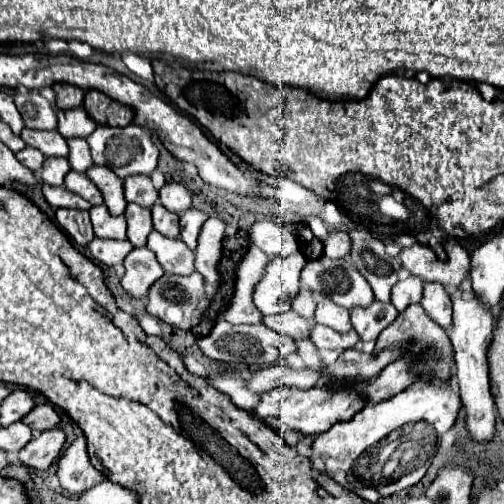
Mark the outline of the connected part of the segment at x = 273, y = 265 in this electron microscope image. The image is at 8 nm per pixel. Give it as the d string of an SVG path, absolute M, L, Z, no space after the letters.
M299 252L287 258L269 258L263 278L253 290L253 302L261 314L279 314L291 308L291 298L299 292L299 274L303 266L305 256Z

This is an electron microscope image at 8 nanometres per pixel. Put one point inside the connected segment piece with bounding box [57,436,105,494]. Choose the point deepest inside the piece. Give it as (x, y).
(74, 470)

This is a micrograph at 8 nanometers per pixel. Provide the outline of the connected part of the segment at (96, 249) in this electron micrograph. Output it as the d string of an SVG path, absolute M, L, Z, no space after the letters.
M93 238L89 242L91 258L105 266L115 266L125 260L125 256L133 250L133 244L129 240L99 240Z

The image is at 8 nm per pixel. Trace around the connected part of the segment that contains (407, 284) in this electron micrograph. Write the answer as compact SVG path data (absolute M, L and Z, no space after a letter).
M409 276L405 280L399 280L391 292L391 304L401 312L409 304L419 302L419 298L423 294L421 290L423 290L423 282L417 276Z

